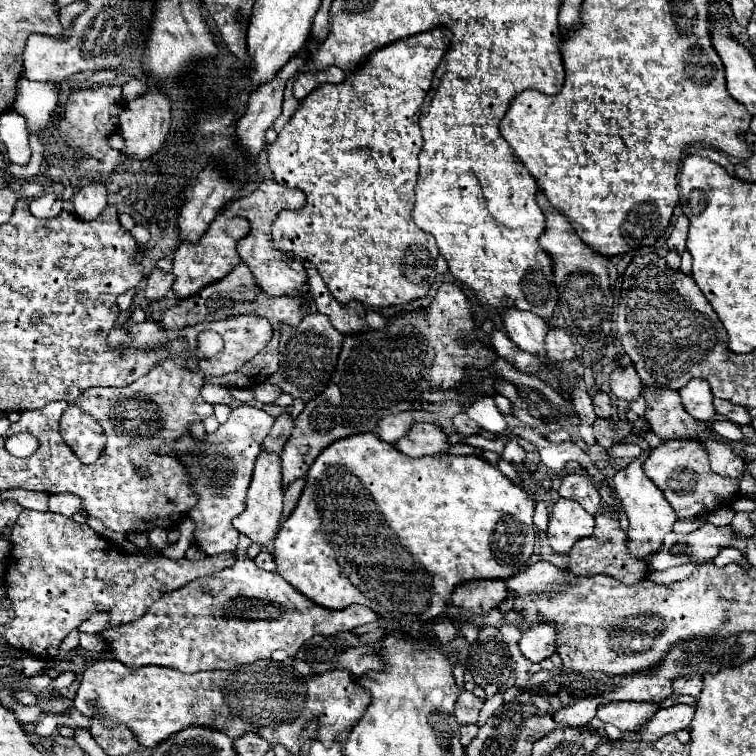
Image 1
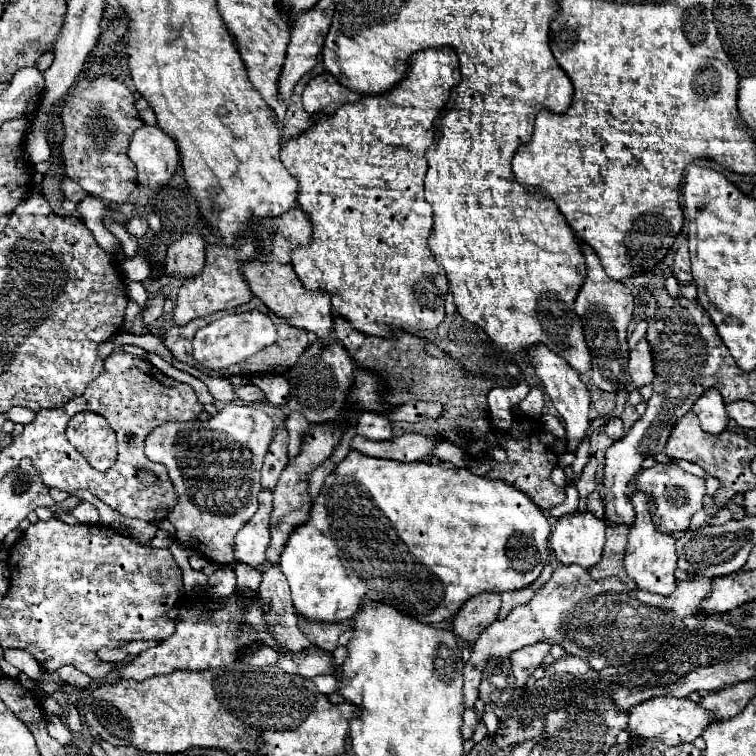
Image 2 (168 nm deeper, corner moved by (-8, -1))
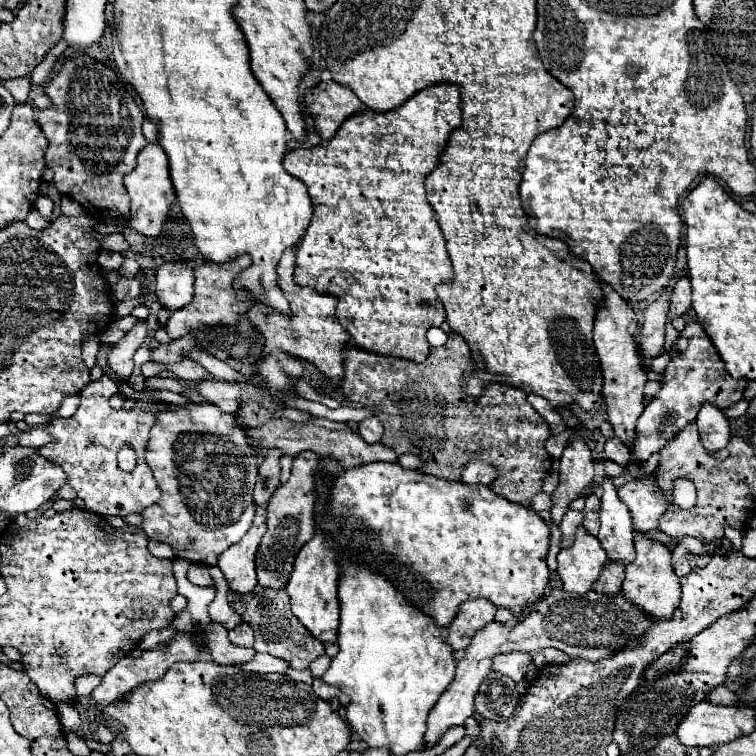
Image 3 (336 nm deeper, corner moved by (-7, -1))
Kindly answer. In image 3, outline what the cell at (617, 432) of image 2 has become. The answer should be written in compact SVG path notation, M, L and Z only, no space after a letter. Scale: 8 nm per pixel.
M610 438L606 440L606 446L604 446L604 452L606 452L606 458L620 464L620 466L626 466L628 464L628 458L630 458L630 452L628 448L624 448L624 444L618 440L618 438Z

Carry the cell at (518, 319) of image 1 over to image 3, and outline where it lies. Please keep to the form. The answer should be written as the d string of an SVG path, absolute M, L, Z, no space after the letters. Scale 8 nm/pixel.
M576 434L574 440L566 446L560 458L558 474L560 474L560 482L552 494L552 508L550 508L550 518L556 526L560 524L562 516L568 512L572 500L592 494L592 484L596 476L594 460L580 434Z

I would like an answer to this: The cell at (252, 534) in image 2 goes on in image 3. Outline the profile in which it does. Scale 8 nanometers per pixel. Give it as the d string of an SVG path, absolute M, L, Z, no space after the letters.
M256 508L256 520L250 532L224 554L218 556L216 566L222 570L230 590L234 594L252 594L256 590L254 556L260 540L266 532L266 508Z

